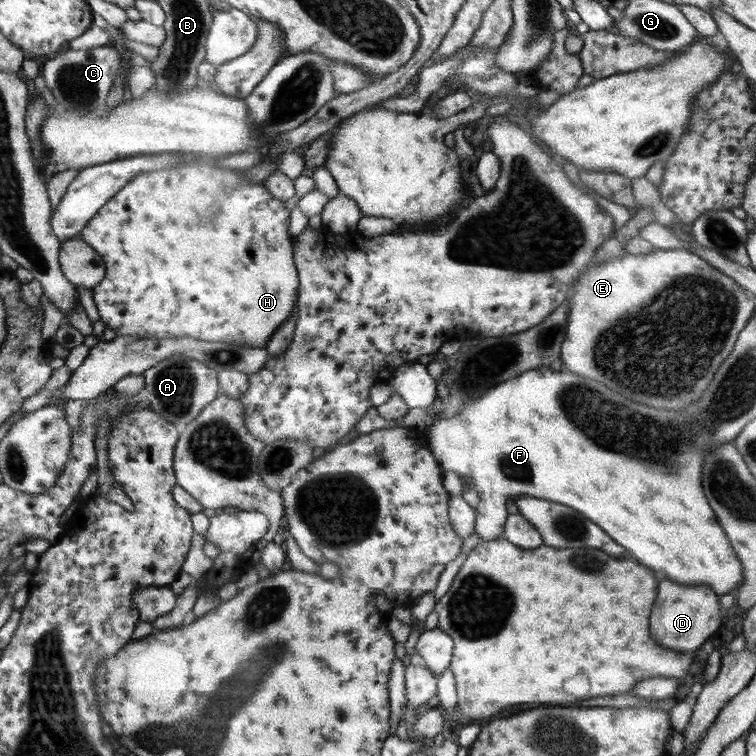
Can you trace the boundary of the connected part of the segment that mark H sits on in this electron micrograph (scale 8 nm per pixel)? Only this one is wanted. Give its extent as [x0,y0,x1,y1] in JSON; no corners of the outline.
[80,155,299,346]

